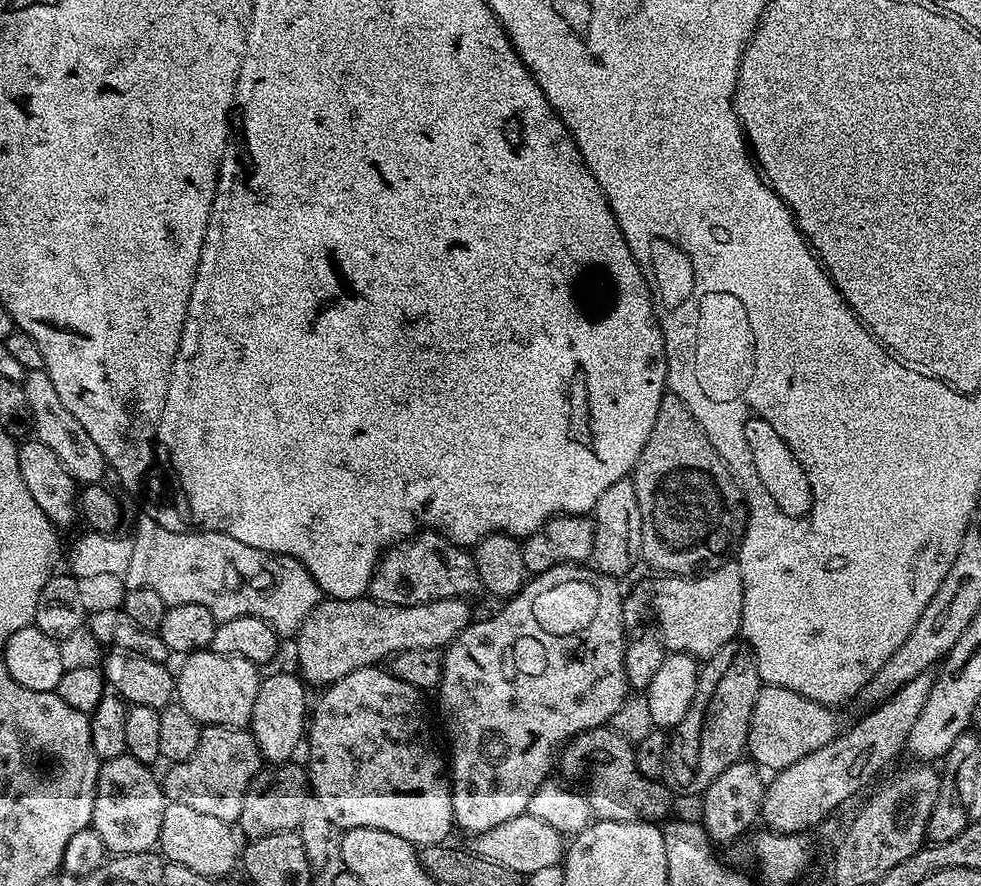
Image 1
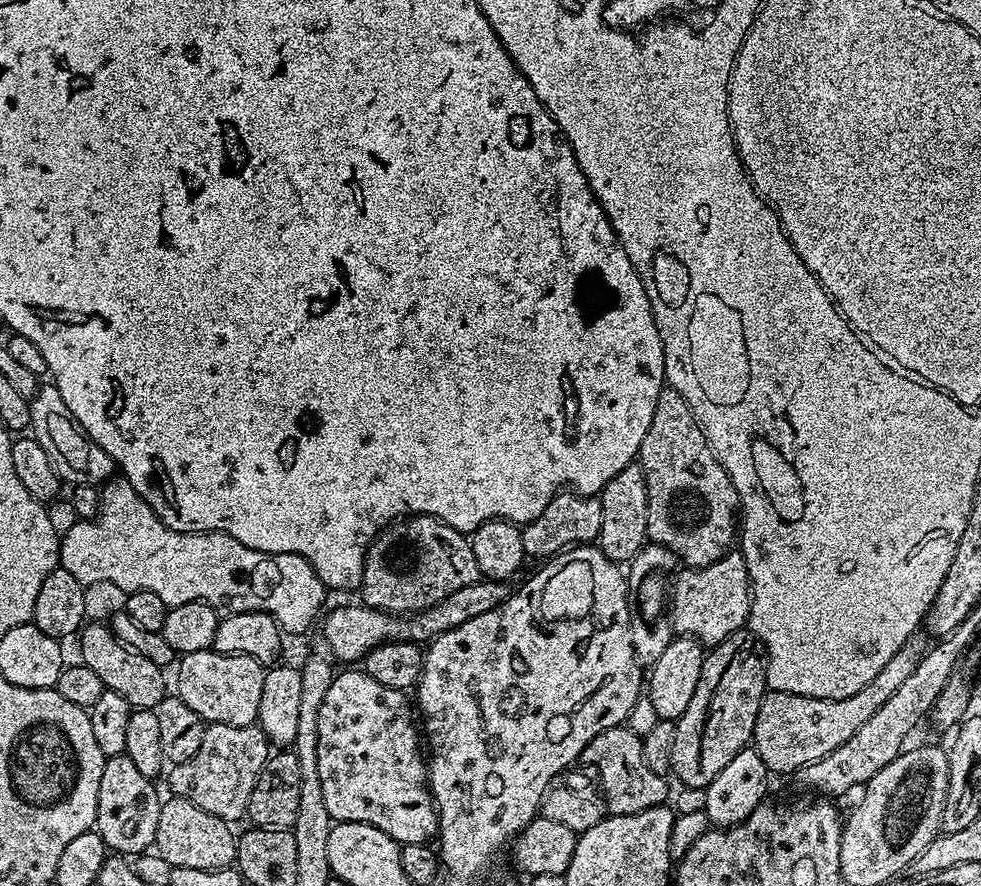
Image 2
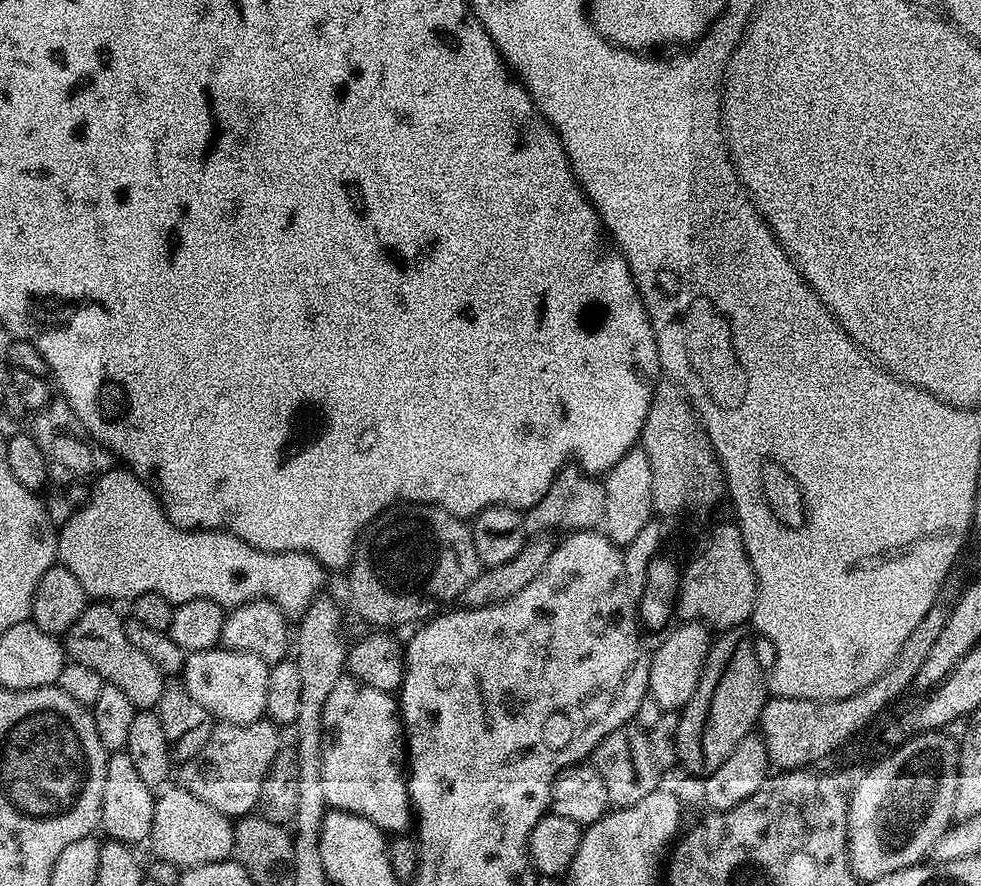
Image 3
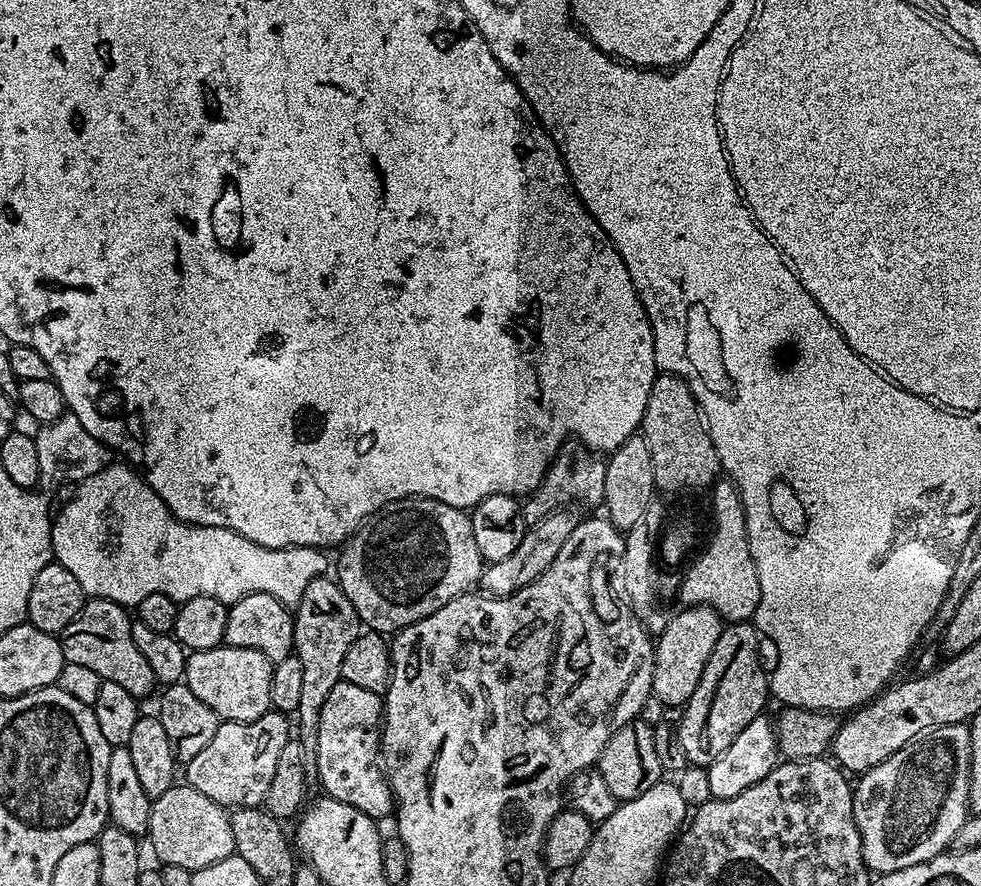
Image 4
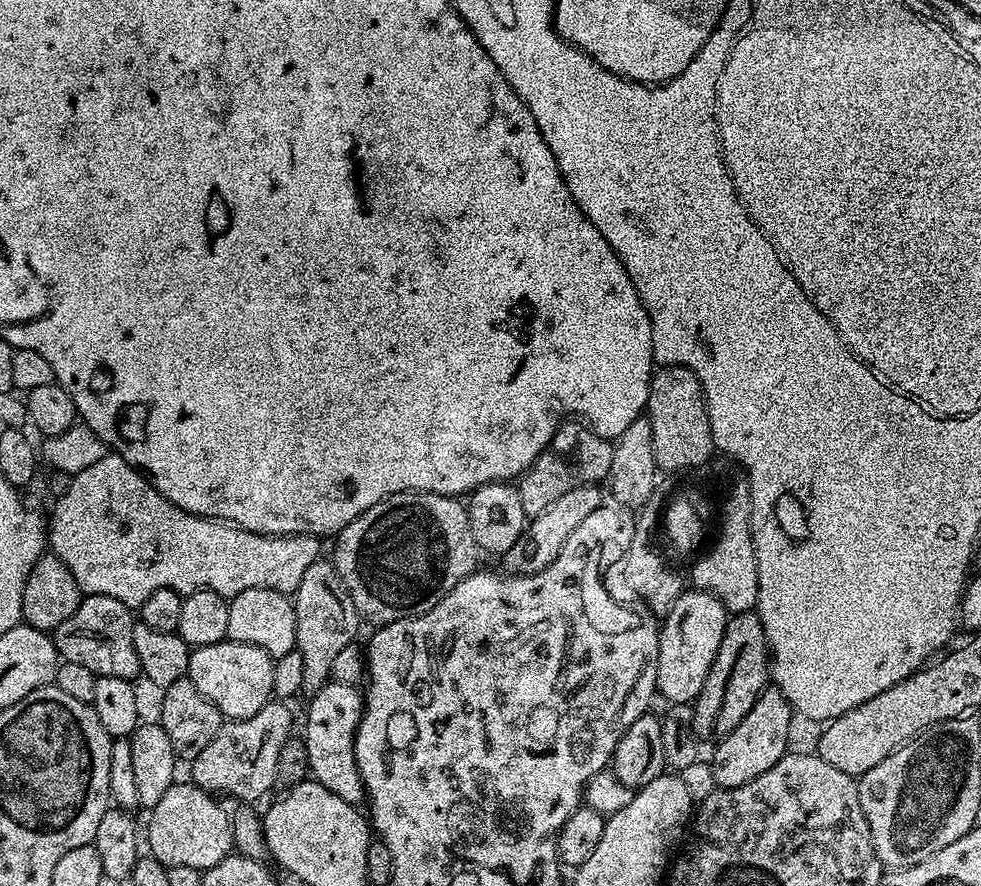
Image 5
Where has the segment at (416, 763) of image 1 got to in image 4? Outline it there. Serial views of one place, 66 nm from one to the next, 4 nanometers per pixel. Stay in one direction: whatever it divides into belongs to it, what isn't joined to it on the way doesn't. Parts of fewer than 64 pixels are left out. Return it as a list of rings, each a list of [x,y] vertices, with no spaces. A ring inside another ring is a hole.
[[[340,679],[330,690],[318,718],[316,774],[323,791],[346,806],[354,806],[372,819],[382,820],[393,813],[394,801],[387,779],[378,767],[378,733],[384,718],[384,702],[379,692],[362,690],[354,682]]]

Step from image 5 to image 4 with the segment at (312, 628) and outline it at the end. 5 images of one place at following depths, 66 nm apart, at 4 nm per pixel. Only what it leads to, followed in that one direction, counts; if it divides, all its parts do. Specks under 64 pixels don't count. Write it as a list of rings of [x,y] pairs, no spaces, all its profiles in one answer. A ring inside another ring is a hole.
[[[328,574],[314,578],[314,582],[306,586],[306,594],[302,594],[300,603],[295,605],[292,625],[294,626],[292,647],[298,662],[302,662],[302,691],[298,697],[294,720],[300,723],[298,739],[304,748],[305,774],[308,778],[312,778],[316,774],[318,718],[322,714],[322,706],[330,690],[334,690],[334,686],[341,679],[342,658],[346,658],[350,642],[354,642],[354,638],[360,636],[362,625],[354,606],[350,606],[350,598],[346,598],[339,584]]]

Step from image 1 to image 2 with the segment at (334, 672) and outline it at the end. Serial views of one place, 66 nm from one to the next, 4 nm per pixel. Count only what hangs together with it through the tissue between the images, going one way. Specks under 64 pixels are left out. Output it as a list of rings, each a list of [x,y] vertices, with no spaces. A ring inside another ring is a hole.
[[[481,579],[470,586],[462,586],[462,590],[454,590],[450,598],[442,598],[434,606],[430,606],[421,612],[409,612],[407,614],[397,614],[395,612],[383,612],[377,608],[367,608],[363,602],[348,604],[345,608],[336,608],[324,620],[324,640],[328,643],[327,651],[331,653],[337,661],[341,660],[341,665],[348,666],[351,660],[363,661],[364,655],[370,650],[374,650],[380,644],[388,644],[391,640],[410,640],[413,642],[430,642],[435,636],[441,636],[446,630],[454,630],[462,626],[462,622],[470,622],[470,618],[478,618],[478,614],[486,614],[486,610],[494,610],[503,600],[507,600],[510,595],[509,585],[502,580]]]

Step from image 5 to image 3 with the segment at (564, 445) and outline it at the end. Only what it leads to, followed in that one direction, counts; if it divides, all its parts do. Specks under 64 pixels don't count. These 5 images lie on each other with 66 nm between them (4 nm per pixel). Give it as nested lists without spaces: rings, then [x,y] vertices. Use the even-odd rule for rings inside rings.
[[[565,466],[554,478],[550,490],[533,508],[523,513],[524,531],[529,537],[541,534],[571,534],[592,530],[603,521],[606,494],[603,483],[595,475],[583,472],[578,466]]]

